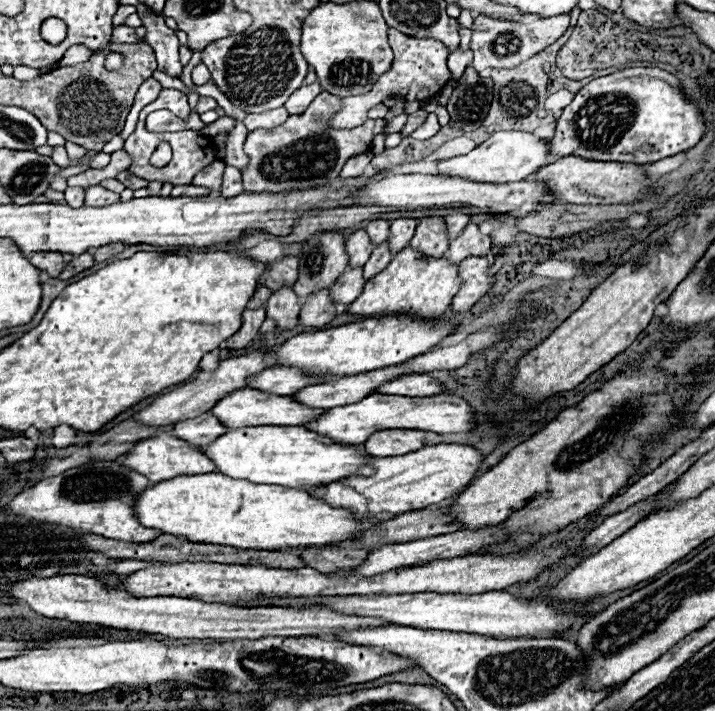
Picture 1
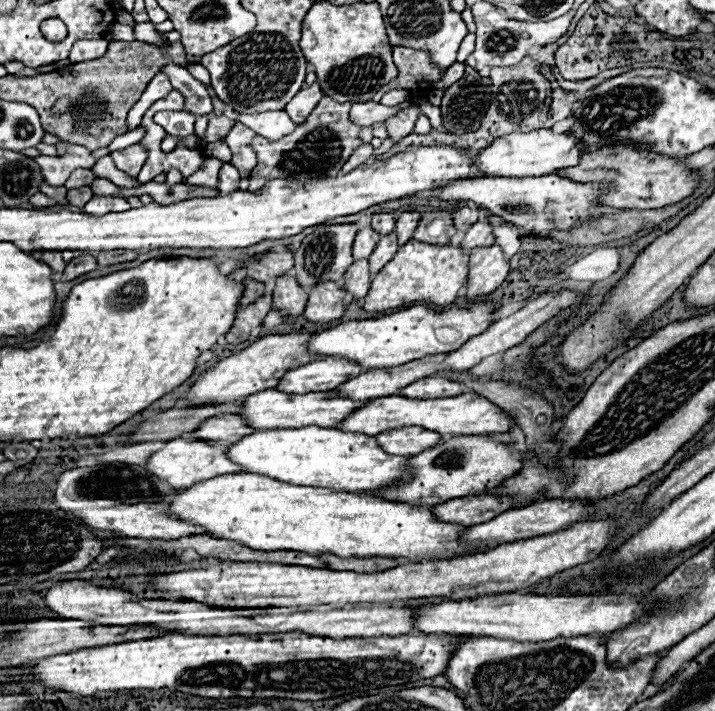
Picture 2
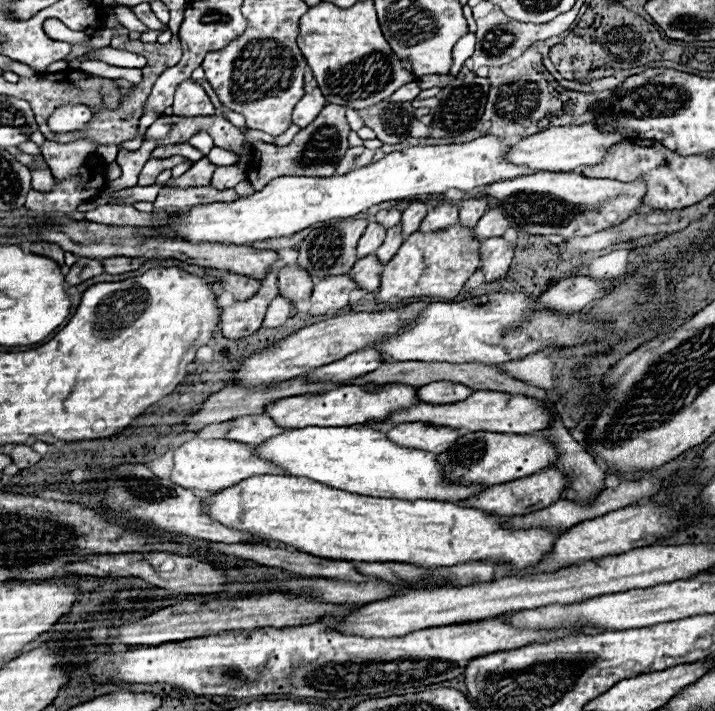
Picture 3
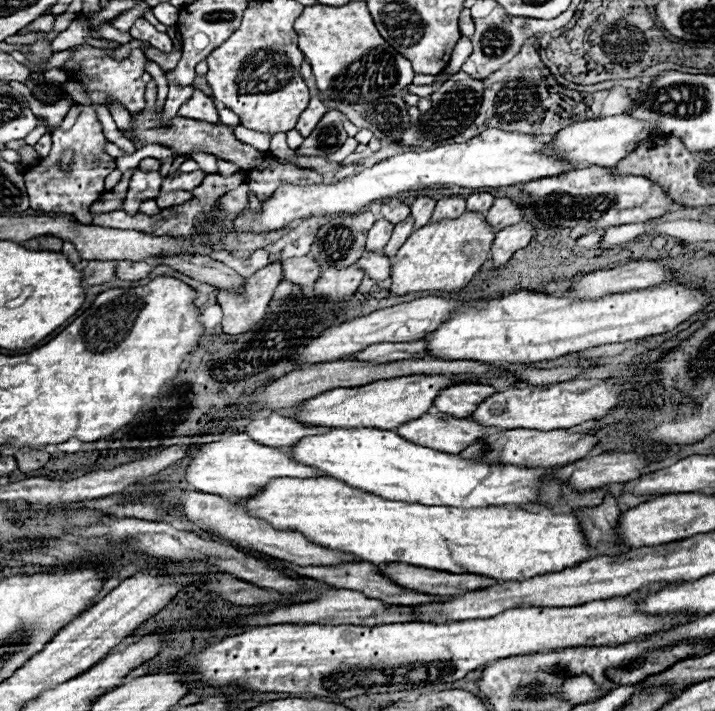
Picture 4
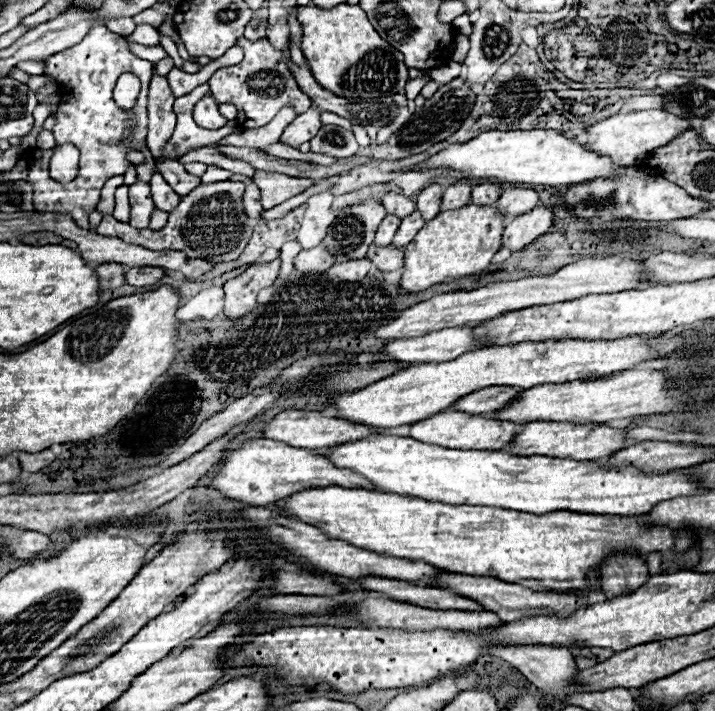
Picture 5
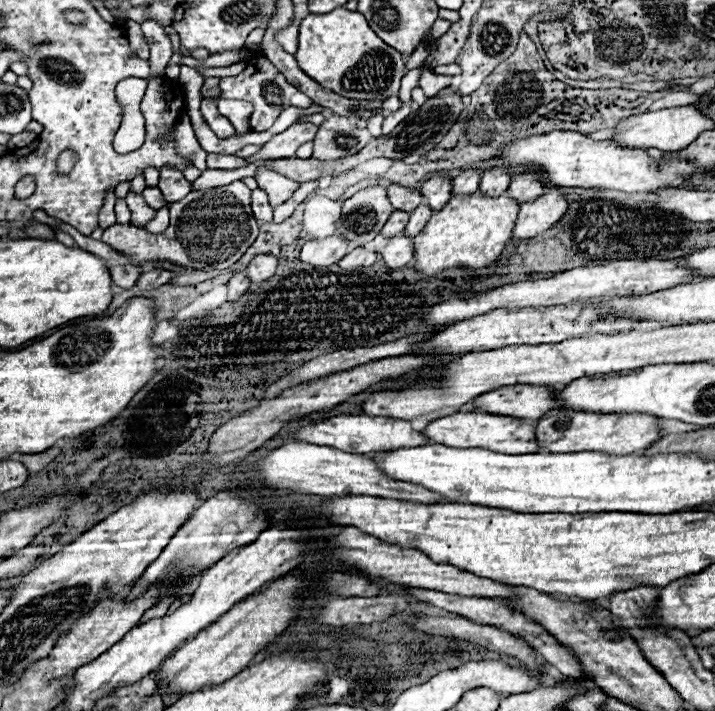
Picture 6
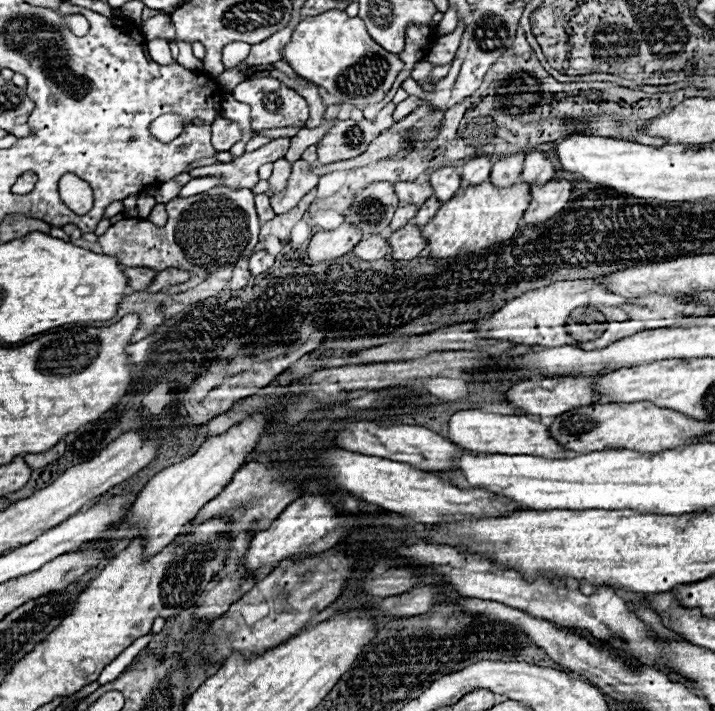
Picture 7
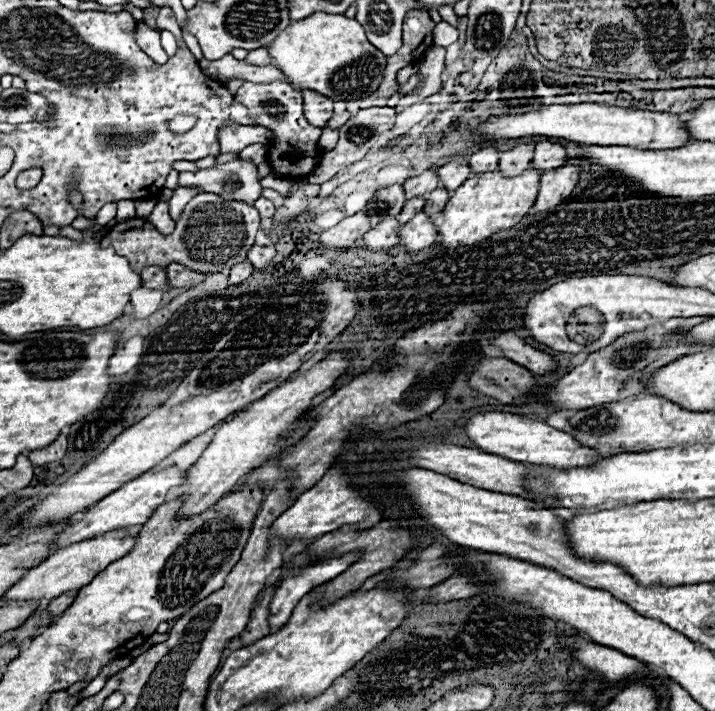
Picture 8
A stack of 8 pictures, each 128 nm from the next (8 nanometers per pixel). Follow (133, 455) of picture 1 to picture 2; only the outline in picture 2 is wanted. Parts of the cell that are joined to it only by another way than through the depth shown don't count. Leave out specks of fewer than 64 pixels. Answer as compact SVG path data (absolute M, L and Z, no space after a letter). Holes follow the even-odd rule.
M174 438L174 440L166 442L166 446L162 450L158 450L150 456L146 468L152 470L154 476L168 482L176 490L190 488L192 484L206 482L206 480L212 480L216 476L242 472L242 468L228 458L228 446L222 446L222 444L216 444L216 442L208 444L208 442L210 440L192 440L190 442L190 440L184 440L184 438Z

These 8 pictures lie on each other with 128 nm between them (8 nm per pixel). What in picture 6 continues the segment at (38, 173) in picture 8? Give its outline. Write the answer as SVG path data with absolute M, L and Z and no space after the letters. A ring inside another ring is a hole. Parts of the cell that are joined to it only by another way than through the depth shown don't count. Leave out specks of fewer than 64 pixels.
M24 176L24 178L16 184L16 198L22 200L22 198L32 196L34 188L36 188L36 184L34 184L34 176Z

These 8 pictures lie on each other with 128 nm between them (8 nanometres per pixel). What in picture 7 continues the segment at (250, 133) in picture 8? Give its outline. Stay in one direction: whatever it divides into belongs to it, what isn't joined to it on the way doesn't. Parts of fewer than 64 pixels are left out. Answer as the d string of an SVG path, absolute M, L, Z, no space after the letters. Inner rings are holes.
M226 118L214 120L214 124L212 124L212 146L218 152L228 152L236 142L240 142L240 138L242 138L242 130L236 122L226 120ZM270 128L270 130L264 130L262 136L276 140L276 138L292 138L296 132L298 132L298 128Z

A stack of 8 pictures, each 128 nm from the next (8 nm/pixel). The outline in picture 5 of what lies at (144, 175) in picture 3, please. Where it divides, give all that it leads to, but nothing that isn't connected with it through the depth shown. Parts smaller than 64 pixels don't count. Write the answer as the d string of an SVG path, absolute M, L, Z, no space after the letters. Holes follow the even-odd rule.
M134 182L130 186L130 206L132 206L132 218L130 224L134 228L148 228L150 216L154 212L154 204L152 204L152 194L146 182Z

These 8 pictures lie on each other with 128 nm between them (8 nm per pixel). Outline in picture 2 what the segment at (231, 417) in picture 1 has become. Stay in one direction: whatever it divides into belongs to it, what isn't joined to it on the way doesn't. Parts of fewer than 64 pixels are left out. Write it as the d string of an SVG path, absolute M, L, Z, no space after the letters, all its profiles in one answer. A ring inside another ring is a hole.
M264 390L258 394L252 394L246 398L244 402L244 410L240 412L248 424L252 424L254 428L262 428L262 430L276 430L276 428L302 428L302 426L336 426L344 420L344 416L356 412L358 408L366 406L370 400L366 402L358 402L334 392L308 392L308 394L284 394L284 392L276 392L276 390Z

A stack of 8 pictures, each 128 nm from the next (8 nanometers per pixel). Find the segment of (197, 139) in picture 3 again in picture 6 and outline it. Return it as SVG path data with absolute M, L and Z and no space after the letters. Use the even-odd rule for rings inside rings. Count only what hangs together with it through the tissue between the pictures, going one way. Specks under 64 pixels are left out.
M256 164L236 168L236 170L214 170L214 168L210 168L210 170L204 170L198 180L192 182L192 190L208 190L208 188L218 188L218 186L228 186L230 182L242 180L248 176L254 178L256 170L258 170Z

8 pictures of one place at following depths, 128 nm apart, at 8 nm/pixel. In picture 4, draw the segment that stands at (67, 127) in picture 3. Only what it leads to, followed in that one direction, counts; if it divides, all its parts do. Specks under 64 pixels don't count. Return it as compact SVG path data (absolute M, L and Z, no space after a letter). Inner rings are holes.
M78 104L78 118L70 130L54 130L52 132L52 150L46 158L32 168L24 170L24 180L30 196L30 208L42 212L56 212L56 214L74 214L80 224L90 226L92 214L90 206L100 200L104 192L104 178L116 170L116 158L104 152L106 136L102 132L102 124L98 122L96 110L88 104ZM66 148L74 150L74 166L68 170L60 170L60 156Z

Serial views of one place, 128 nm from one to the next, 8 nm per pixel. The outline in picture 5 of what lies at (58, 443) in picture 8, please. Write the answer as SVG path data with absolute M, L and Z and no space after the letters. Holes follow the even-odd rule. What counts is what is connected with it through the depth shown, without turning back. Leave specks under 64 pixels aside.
M48 448L48 450L42 450L42 452L36 452L36 454L28 454L28 452L18 452L18 460L22 464L22 470L26 472L40 472L42 468L46 468L50 462L54 462L56 454Z

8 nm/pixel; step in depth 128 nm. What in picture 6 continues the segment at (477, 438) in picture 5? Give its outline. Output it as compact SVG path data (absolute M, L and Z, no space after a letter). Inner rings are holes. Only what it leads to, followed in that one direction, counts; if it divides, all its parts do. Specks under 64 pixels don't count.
M458 412L434 420L428 424L424 434L438 444L452 448L492 448L492 452L540 452L536 442L536 428L514 416L492 416L482 412Z

